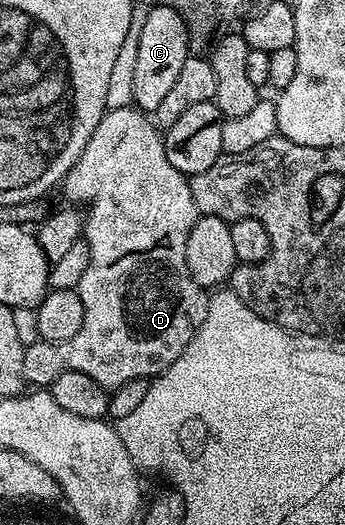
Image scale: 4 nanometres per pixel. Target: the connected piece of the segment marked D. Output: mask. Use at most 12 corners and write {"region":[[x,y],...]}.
{"region":[[134,106],[63,177],[85,322],[24,381],[159,376],[205,322],[188,177]]}

